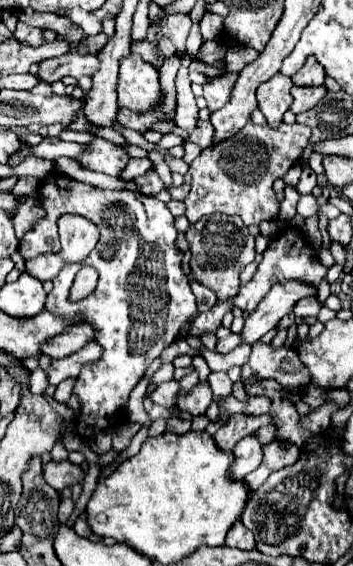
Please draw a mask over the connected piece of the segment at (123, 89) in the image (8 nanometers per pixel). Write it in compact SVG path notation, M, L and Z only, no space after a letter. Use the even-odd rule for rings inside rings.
M131 53L119 61L117 101L135 113L145 113L155 107L159 99L159 71Z

